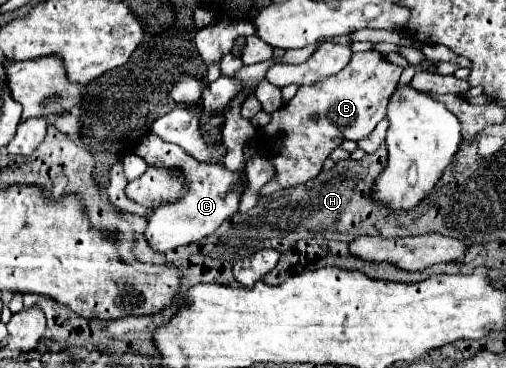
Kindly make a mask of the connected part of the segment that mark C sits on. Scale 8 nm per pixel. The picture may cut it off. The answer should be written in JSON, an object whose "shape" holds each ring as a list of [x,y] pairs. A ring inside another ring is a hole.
{"shape":[[[154,133],[146,135],[140,141],[140,145],[136,147],[136,153],[142,155],[150,163],[150,166],[182,165],[186,169],[184,171],[186,179],[190,181],[190,187],[182,195],[182,199],[178,199],[176,203],[168,203],[168,205],[162,205],[162,207],[154,209],[154,215],[148,221],[148,227],[144,231],[148,243],[154,249],[166,251],[166,249],[188,245],[188,243],[194,243],[194,241],[198,241],[202,237],[208,237],[222,225],[224,219],[238,213],[240,197],[246,191],[246,173],[244,173],[244,169],[242,171],[228,171],[228,167],[224,163],[200,163],[194,157],[190,157],[188,153],[184,153],[178,145],[166,143]]]}

